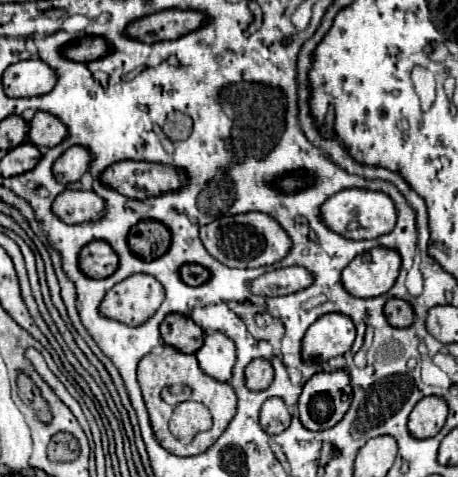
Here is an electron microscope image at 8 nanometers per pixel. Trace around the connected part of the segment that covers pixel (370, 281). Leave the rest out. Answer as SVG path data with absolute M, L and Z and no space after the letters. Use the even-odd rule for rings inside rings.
M372 248L358 254L342 272L344 288L358 298L374 298L386 294L398 274L402 258L394 248Z

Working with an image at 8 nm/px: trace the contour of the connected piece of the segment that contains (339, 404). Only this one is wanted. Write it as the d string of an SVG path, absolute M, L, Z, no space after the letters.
M344 368L314 374L298 400L300 420L308 430L326 430L338 424L350 408L352 386Z

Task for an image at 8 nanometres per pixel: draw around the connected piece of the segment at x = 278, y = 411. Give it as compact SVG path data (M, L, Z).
M268 398L260 410L260 426L268 434L280 434L290 426L290 412L282 398Z

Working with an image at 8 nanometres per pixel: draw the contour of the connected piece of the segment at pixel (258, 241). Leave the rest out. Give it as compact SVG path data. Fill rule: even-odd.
M248 212L238 216L222 216L212 224L200 228L200 238L206 250L226 266L232 268L258 268L280 262L292 248L292 240L286 230L268 214Z

